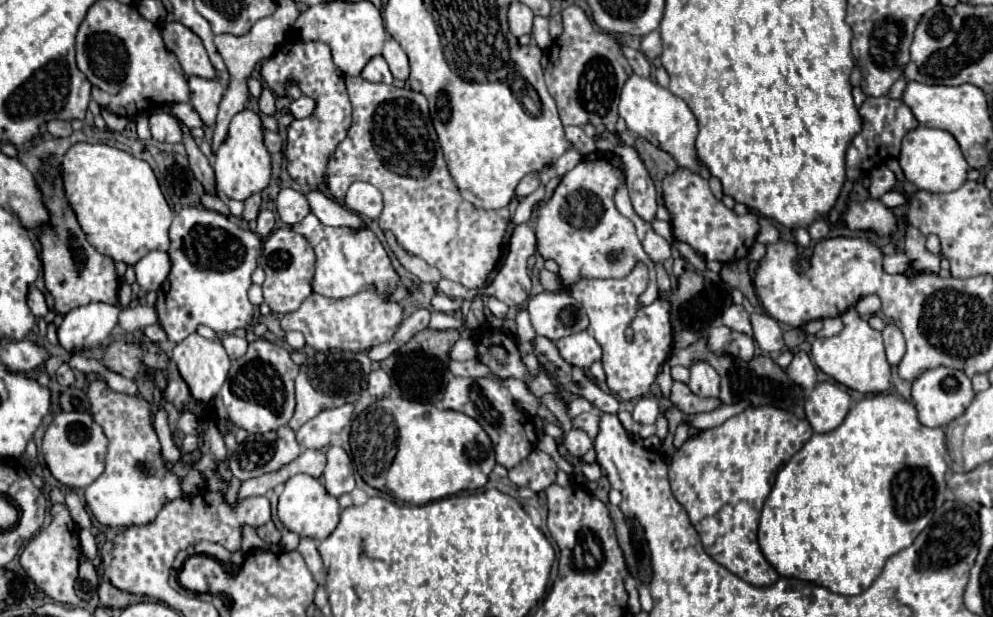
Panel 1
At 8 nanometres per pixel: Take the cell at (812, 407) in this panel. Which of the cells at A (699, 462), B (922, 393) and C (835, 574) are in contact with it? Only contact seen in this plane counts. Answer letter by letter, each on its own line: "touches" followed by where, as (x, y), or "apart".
A: touches (809, 425)
B: apart
C: touches (839, 424)

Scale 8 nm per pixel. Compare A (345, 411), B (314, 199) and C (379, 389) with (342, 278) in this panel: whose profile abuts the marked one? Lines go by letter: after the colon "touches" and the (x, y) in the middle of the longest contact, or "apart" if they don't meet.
A: apart
B: touches (332, 225)
C: apart

